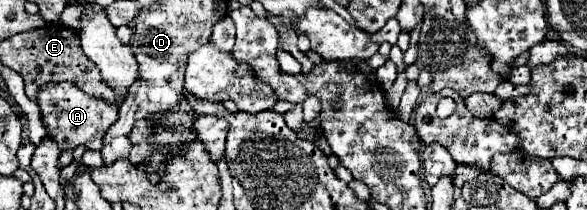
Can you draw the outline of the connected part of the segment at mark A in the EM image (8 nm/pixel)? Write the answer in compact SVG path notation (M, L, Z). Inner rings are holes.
M57 83L57 85L41 85L37 91L37 105L41 109L43 125L53 141L59 145L61 151L75 149L77 145L85 145L87 149L101 149L103 135L107 133L109 125L117 121L117 105L107 105L101 99L95 99L71 83Z

